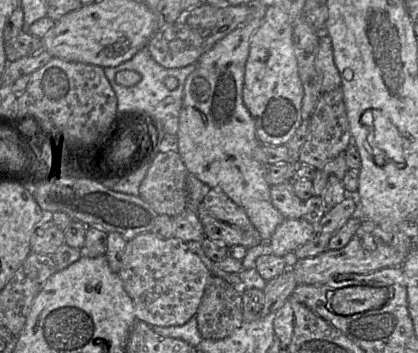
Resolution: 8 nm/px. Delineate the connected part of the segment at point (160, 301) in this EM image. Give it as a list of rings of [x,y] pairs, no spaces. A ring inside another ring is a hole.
[[[152,232],[127,241],[119,276],[134,303],[137,321],[151,326],[182,326],[196,316],[209,280],[213,276],[200,257],[176,237],[162,239]]]

